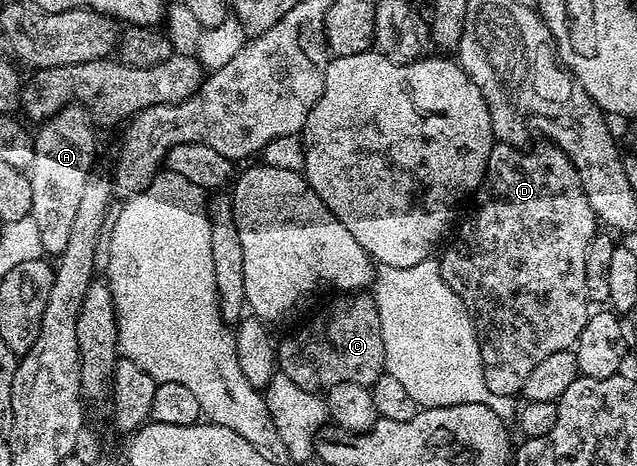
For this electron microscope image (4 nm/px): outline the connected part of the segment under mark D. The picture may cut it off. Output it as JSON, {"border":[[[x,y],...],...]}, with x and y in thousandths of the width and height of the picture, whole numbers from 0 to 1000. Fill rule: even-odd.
{"border":[[[859,305],[843,307],[827,322],[808,309],[774,307],[760,367],[760,386],[744,414],[746,429],[741,457],[730,468],[728,483],[722,489],[722,509],[699,536],[697,549],[689,552],[691,577],[700,614],[706,614],[713,631],[719,631],[747,697],[747,732],[754,745],[754,775],[760,788],[763,828],[769,828],[769,837],[783,850],[808,852],[821,835],[826,811],[832,811],[832,794],[838,794],[845,777],[863,768],[863,760],[903,749],[907,717],[914,717],[914,700],[920,700],[926,676],[926,646],[920,622],[920,528],[926,528],[926,519],[939,504],[939,474],[932,451],[926,451],[923,421],[907,382],[907,365],[881,318]]]}

